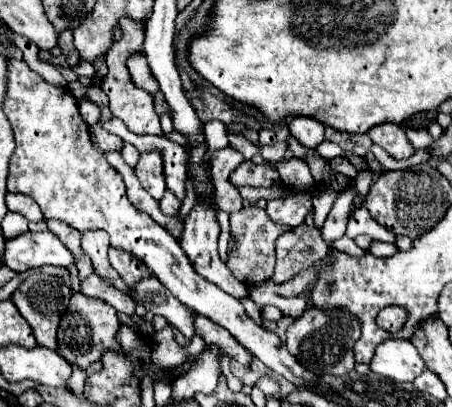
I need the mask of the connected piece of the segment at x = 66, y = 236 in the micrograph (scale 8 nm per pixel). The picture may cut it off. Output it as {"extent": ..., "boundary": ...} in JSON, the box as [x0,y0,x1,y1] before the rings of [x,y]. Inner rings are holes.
{"extent":[45,219,83,259],"boundary":[[[45,219],[45,223],[47,223],[49,231],[55,233],[63,241],[63,245],[67,245],[67,249],[79,259],[81,253],[83,253],[83,249],[81,249],[81,233],[75,231],[71,225],[59,221],[59,219]]]}

